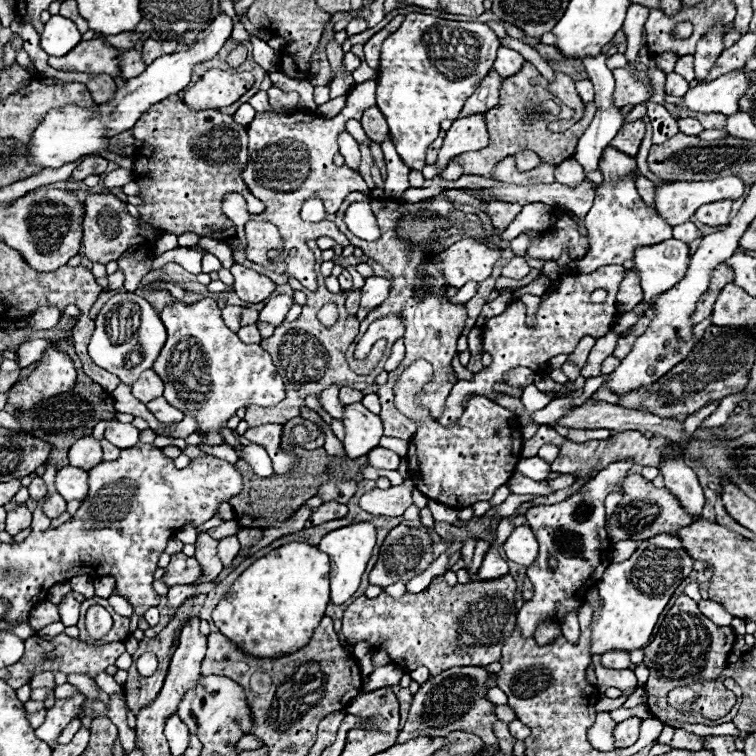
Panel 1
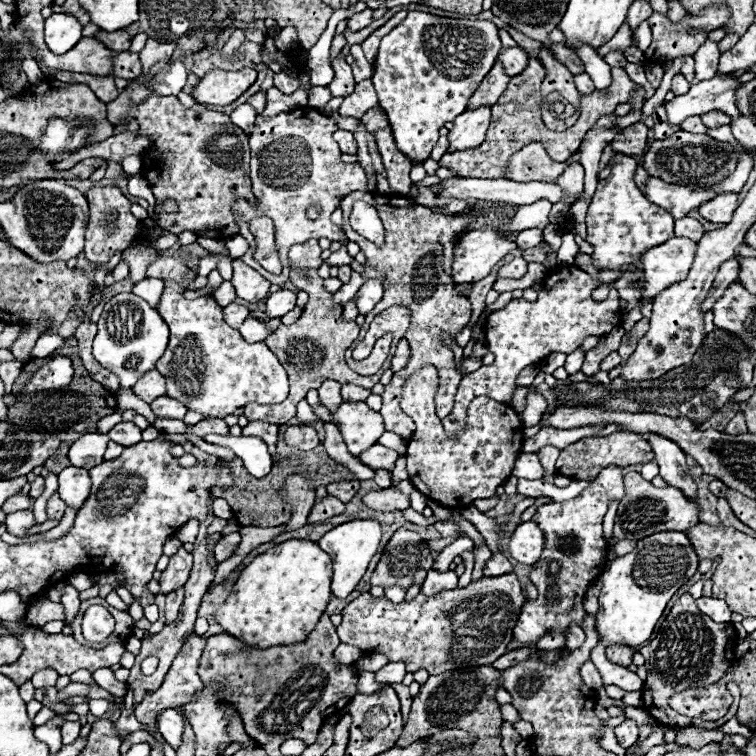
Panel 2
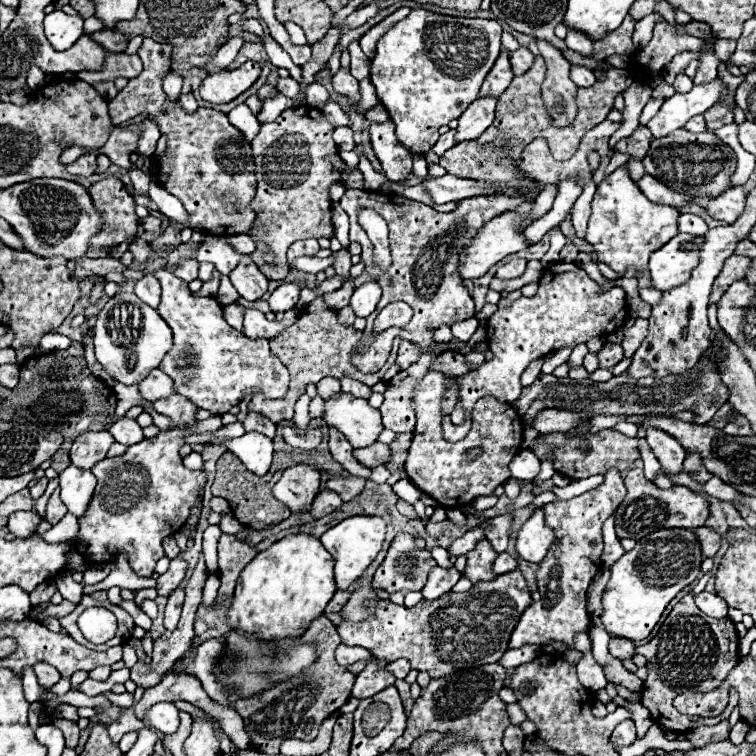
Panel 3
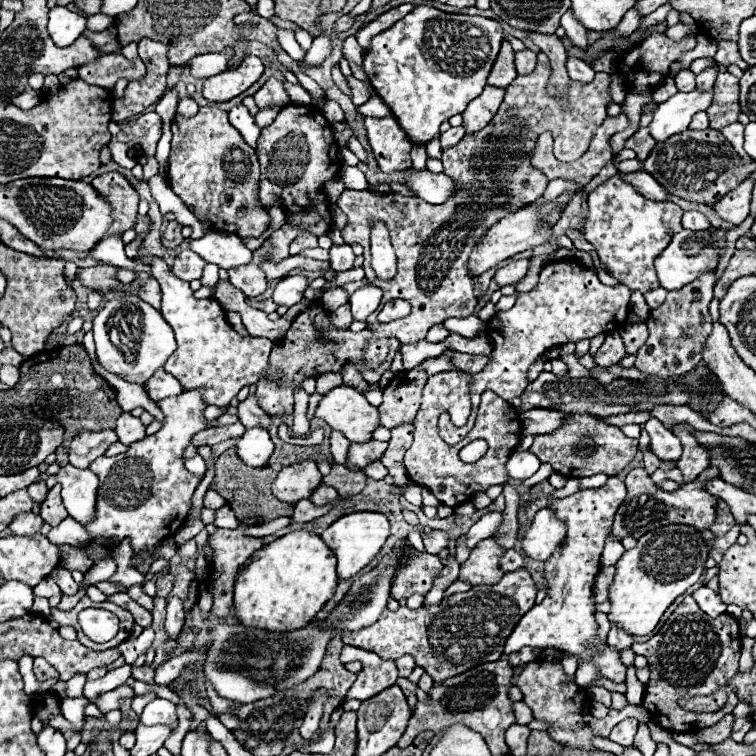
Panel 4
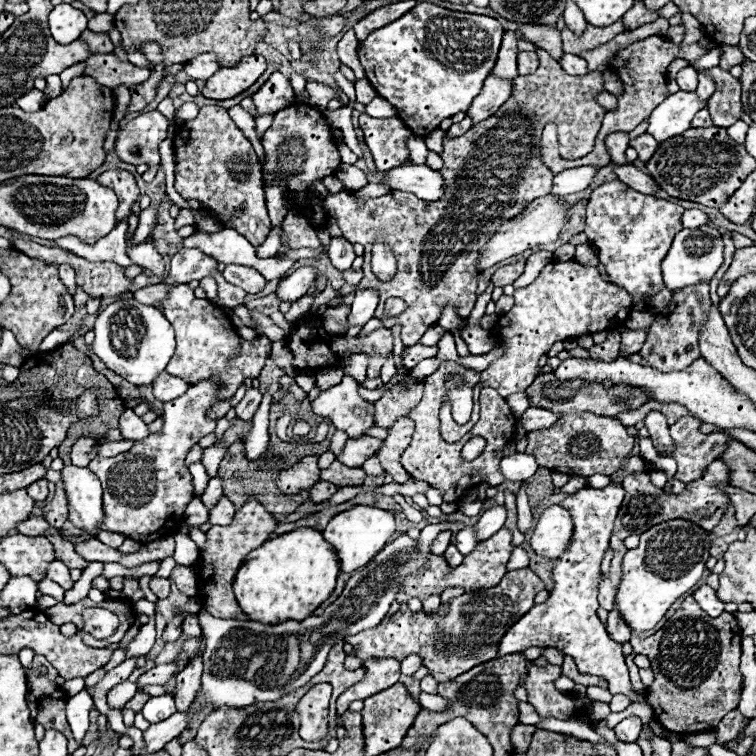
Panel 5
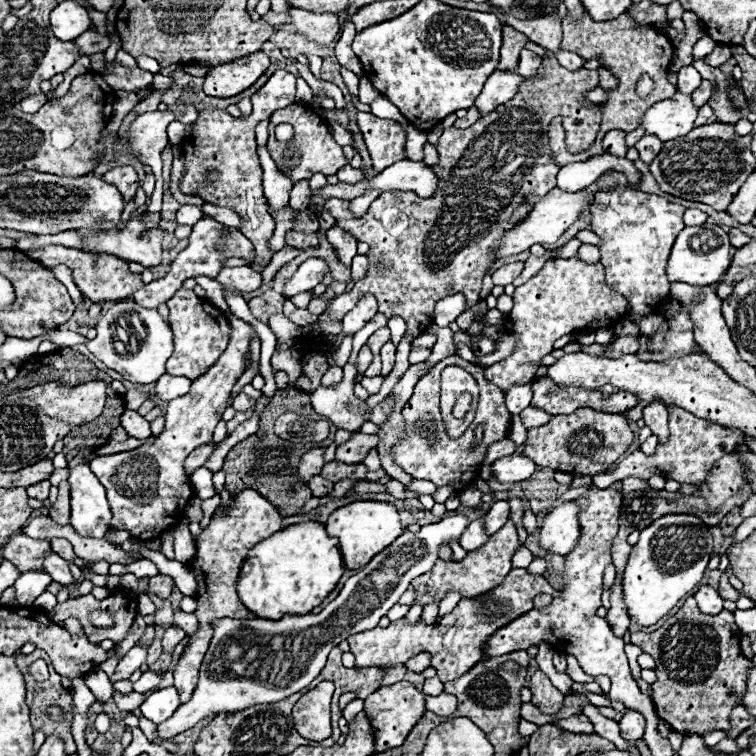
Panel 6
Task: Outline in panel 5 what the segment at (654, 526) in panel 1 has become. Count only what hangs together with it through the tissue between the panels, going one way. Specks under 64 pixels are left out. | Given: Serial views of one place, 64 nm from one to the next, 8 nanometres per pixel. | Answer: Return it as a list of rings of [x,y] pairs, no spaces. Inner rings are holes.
[[[714,460],[704,470],[704,476],[700,476],[700,480],[694,480],[692,484],[688,484],[682,494],[670,494],[670,492],[664,492],[664,490],[656,488],[650,482],[650,476],[646,472],[634,472],[632,476],[624,478],[622,486],[626,490],[626,496],[624,496],[620,512],[616,516],[616,528],[614,528],[612,540],[610,540],[610,544],[614,546],[614,558],[612,558],[610,572],[606,576],[602,576],[600,586],[598,586],[600,608],[604,608],[608,612],[614,608],[614,592],[616,592],[616,586],[618,586],[618,582],[622,578],[620,562],[622,562],[622,556],[626,552],[626,548],[622,544],[624,538],[632,536],[632,534],[646,532],[648,528],[652,528],[656,524],[662,524],[664,520],[678,520],[678,518],[692,520],[692,522],[700,524],[704,530],[712,530],[720,522],[720,518],[724,516],[726,506],[730,504],[730,498],[720,488],[716,488],[716,484],[724,484],[724,486],[728,484],[728,468],[726,468],[726,464],[722,460]]]

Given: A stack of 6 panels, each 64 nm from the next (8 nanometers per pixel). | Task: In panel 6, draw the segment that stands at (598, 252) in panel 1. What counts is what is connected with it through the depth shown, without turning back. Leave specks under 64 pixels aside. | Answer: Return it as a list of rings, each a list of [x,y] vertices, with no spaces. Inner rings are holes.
[[[610,186],[594,194],[594,200],[590,204],[590,218],[592,218],[590,226],[592,232],[600,238],[598,248],[600,248],[600,262],[606,268],[606,284],[628,298],[628,312],[626,312],[628,320],[636,320],[638,316],[656,312],[660,308],[660,298],[668,296],[670,282],[666,278],[666,262],[680,228],[684,228],[682,222],[684,210],[686,208],[680,204],[672,204],[666,198],[650,196],[630,186]]]

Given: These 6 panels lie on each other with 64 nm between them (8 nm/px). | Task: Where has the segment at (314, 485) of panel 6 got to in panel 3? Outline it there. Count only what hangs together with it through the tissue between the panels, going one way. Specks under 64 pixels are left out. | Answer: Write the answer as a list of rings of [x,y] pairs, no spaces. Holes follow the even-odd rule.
[[[324,490],[314,498],[314,502],[310,506],[310,514],[314,516],[314,520],[318,520],[320,516],[328,516],[328,512],[336,512],[340,508],[340,504],[342,504],[342,500],[336,492]]]

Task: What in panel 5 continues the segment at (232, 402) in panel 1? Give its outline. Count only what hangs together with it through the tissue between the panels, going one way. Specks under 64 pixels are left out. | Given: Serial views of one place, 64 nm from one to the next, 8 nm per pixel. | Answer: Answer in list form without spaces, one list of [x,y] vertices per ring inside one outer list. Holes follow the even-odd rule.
[[[130,238],[126,240],[126,244],[128,244],[128,256],[132,258],[134,264],[140,264],[140,266],[148,268],[154,276],[160,276],[160,278],[166,276],[166,274],[164,274],[164,260],[162,260],[162,256],[156,252],[154,244],[142,242],[142,244],[138,244],[138,246],[130,246]],[[174,284],[174,288],[168,290],[162,306],[164,316],[176,330],[176,352],[166,366],[168,374],[184,378],[184,382],[188,384],[196,384],[200,380],[206,380],[208,376],[216,376],[220,382],[220,390],[216,390],[218,402],[232,398],[246,378],[258,378],[266,358],[270,356],[268,338],[258,336],[252,342],[238,338],[228,314],[218,304],[196,298],[188,284]]]

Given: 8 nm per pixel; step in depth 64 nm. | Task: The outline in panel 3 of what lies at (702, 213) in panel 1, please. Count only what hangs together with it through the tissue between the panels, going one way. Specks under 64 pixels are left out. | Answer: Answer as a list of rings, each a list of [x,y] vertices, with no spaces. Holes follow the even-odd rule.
[[[740,186],[740,188],[730,188],[724,194],[708,200],[704,208],[714,220],[724,220],[732,224],[742,214],[744,204],[746,204],[746,194],[744,194],[744,188]]]

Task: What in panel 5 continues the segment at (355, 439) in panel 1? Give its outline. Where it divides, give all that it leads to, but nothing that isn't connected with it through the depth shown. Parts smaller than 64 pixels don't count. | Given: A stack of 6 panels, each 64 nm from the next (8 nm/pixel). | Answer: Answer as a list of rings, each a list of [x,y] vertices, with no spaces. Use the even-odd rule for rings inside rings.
[[[345,375],[340,384],[320,392],[312,402],[312,410],[350,438],[360,438],[374,426],[374,404],[358,394],[358,382],[350,376]]]

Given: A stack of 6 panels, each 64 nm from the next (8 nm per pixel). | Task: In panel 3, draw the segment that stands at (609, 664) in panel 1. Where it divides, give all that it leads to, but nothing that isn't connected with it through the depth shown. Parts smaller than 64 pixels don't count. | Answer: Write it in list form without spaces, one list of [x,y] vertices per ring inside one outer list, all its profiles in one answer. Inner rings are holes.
[[[612,638],[610,640],[610,654],[618,660],[628,660],[634,656],[634,648],[636,644],[630,640],[620,640],[620,638]]]

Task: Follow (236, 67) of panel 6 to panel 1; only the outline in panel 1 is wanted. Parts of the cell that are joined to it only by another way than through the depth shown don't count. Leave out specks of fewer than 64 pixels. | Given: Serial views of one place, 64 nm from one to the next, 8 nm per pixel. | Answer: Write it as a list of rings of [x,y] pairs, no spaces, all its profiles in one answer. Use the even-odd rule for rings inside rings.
[[[208,70],[194,86],[184,92],[184,104],[192,110],[216,110],[234,104],[254,84],[250,72]]]

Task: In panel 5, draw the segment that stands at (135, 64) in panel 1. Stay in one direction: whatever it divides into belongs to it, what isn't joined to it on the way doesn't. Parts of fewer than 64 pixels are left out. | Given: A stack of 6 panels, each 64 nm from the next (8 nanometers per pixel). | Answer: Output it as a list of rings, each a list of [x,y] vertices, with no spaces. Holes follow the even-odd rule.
[[[94,54],[86,60],[84,76],[90,76],[107,87],[122,84],[130,87],[148,80],[150,70],[142,68],[142,66],[134,66],[126,60],[120,60],[116,54]]]

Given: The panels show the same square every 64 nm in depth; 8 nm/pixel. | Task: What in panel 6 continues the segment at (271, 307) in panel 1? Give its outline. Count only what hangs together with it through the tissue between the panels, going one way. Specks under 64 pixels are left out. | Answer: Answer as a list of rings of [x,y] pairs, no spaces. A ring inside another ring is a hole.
[[[310,258],[310,260],[302,262],[300,268],[292,274],[292,278],[286,280],[284,292],[282,292],[284,298],[294,298],[296,294],[314,290],[320,284],[320,280],[326,276],[326,272],[328,272],[328,266],[324,260]]]

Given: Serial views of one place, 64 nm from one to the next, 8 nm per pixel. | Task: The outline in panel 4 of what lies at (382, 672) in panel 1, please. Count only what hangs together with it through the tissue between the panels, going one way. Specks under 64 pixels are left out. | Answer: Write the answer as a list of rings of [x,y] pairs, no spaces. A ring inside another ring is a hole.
[[[402,656],[402,658],[398,658],[398,660],[396,660],[396,668],[398,668],[398,674],[400,674],[402,678],[408,678],[410,672],[416,668],[414,658],[412,658],[412,656]]]

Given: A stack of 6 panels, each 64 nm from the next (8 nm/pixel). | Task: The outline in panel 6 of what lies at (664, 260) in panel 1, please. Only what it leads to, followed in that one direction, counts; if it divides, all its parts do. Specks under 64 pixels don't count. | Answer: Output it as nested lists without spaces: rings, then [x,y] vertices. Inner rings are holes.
[[[702,224],[702,226],[686,226],[672,246],[666,274],[670,282],[684,282],[684,284],[696,284],[696,286],[710,286],[718,282],[718,278],[728,270],[730,266],[730,240],[728,234],[716,226],[716,224]]]

